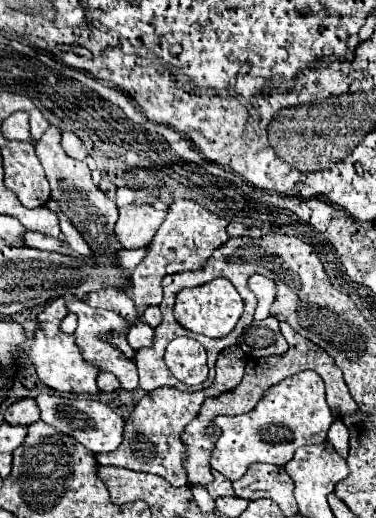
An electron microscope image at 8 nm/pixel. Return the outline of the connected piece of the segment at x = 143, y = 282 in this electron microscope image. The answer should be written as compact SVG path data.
M175 200L167 210L165 222L157 230L157 236L151 240L149 246L145 246L145 258L137 264L137 268L131 274L133 282L129 282L131 286L127 286L127 296L133 298L137 312L141 314L147 306L161 302L161 278L165 274L203 266L211 250L215 246L221 246L229 238L225 226L227 220L211 214L209 210L201 208L197 202Z

